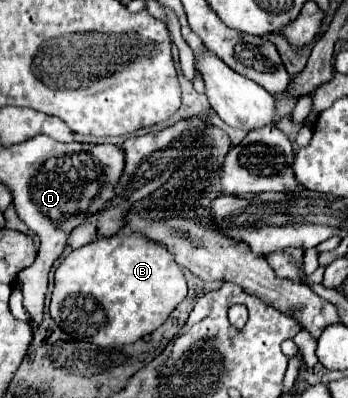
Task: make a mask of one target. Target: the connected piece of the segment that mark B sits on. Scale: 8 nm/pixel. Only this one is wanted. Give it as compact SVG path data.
M115 234L73 250L55 270L51 318L63 332L97 346L121 346L157 330L187 296L187 282L173 254L143 236Z

